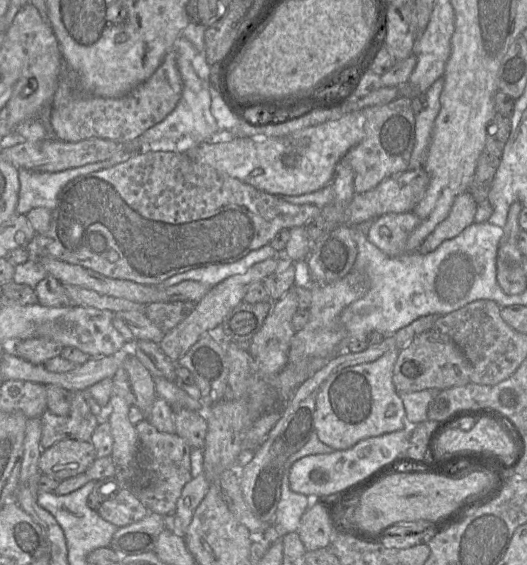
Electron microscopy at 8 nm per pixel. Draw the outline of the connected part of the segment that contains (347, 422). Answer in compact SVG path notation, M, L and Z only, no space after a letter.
M388 351L375 361L342 368L323 383L314 416L314 431L322 443L346 450L364 439L404 429L405 409L392 381L399 352Z

